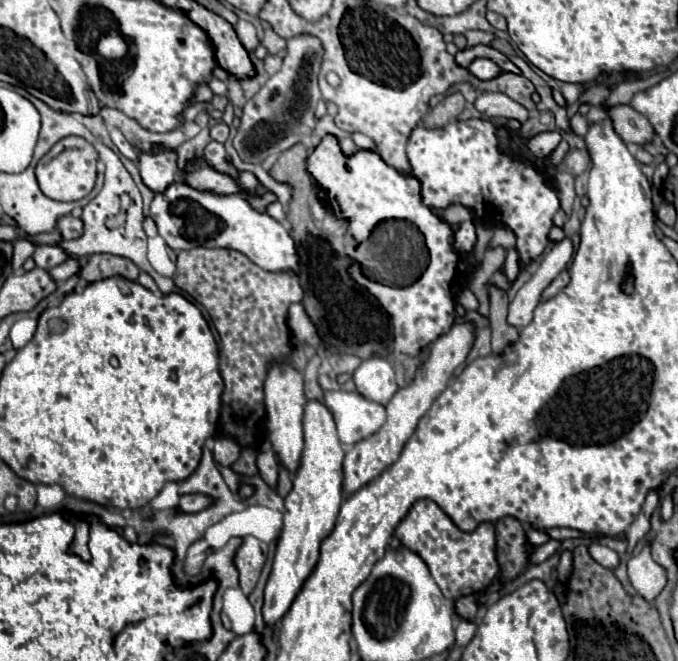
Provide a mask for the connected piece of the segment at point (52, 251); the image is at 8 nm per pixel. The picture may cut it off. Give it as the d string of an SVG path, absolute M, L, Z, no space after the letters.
M36 246L36 252L32 254L36 266L44 268L44 270L52 270L56 266L60 266L68 256L60 246Z

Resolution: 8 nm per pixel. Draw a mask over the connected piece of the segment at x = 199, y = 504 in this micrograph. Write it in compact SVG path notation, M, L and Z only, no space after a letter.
M188 494L188 496L180 496L180 502L178 502L178 512L184 512L184 514L192 514L192 512L200 512L204 510L212 500L208 496L202 496L202 494Z

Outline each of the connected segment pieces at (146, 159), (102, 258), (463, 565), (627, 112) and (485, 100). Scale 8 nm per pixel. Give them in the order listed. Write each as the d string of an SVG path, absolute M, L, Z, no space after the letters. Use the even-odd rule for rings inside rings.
M164 150L164 152L142 152L140 154L140 176L144 184L152 192L164 192L176 178L178 178L178 168L176 168L178 154L174 150Z
M94 254L88 256L86 264L80 270L80 278L86 284L98 282L98 280L106 280L112 276L122 276L126 280L136 280L140 274L140 270L134 266L132 260L128 258L120 258L120 256L112 256L112 254Z
M424 498L412 504L408 514L400 520L396 528L396 538L402 542L402 546L422 556L422 560L430 568L432 578L448 600L454 600L462 594L480 592L488 588L498 576L500 568L496 562L494 524L482 522L474 532L462 532L432 500Z
M612 106L608 110L608 116L612 120L612 126L614 126L616 134L624 142L646 144L654 136L654 130L648 124L648 120L642 114L638 114L632 106Z
M484 92L474 102L474 108L486 118L514 118L518 122L528 120L528 110L500 92Z

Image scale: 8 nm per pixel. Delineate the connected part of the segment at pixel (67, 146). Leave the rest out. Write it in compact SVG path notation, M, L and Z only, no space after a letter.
M68 136L62 138L36 166L36 178L40 184L40 190L60 202L72 202L72 200L82 200L96 182L96 162L98 162L98 152L92 148L92 144L80 136Z

